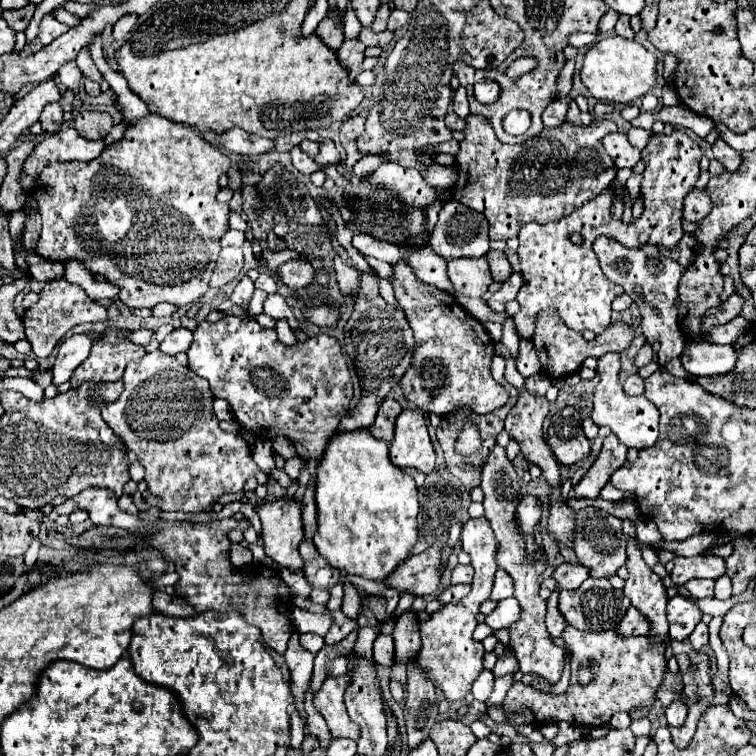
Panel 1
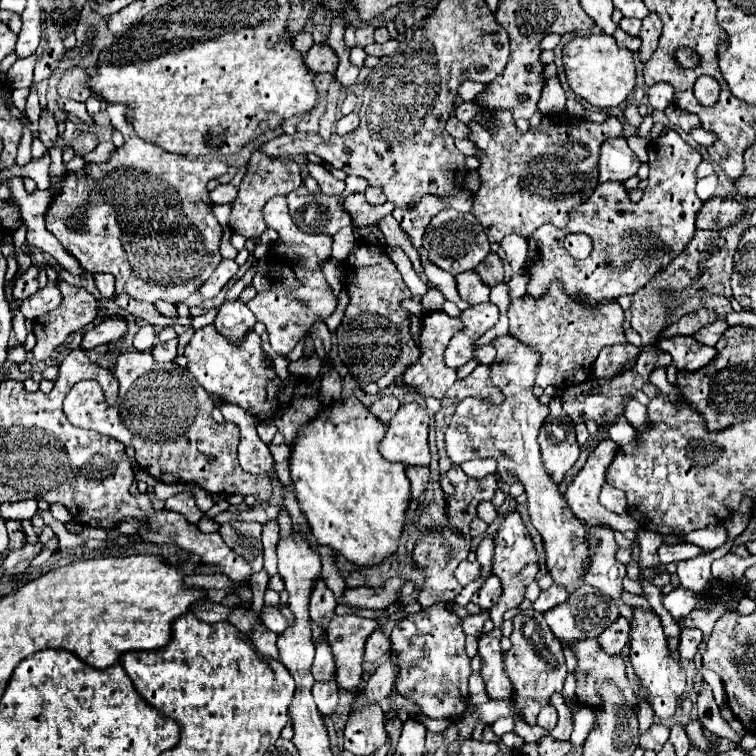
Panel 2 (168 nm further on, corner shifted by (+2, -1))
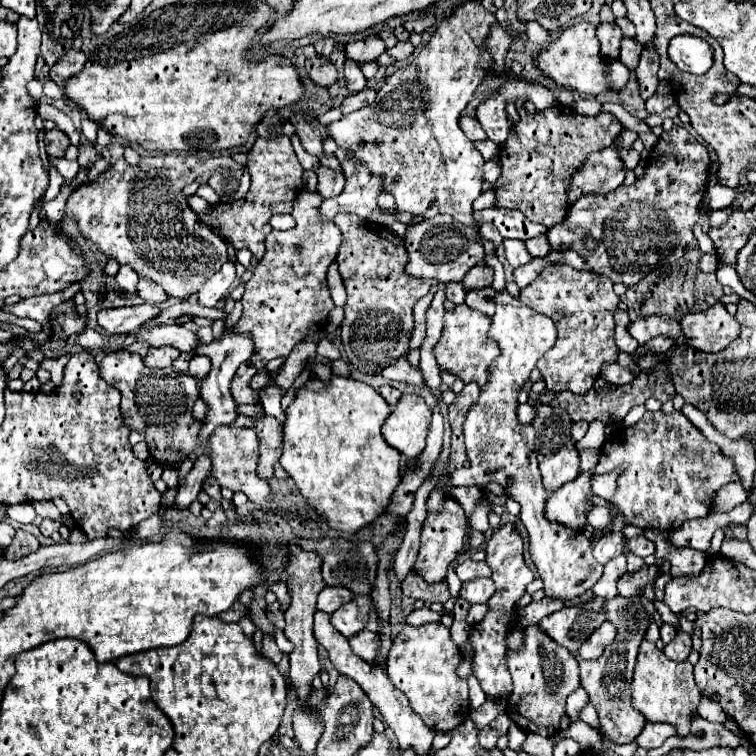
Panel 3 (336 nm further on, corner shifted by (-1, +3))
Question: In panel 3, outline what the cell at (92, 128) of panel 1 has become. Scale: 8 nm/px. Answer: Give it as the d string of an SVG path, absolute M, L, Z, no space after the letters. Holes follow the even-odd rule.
M80 146L80 156L78 156L78 164L80 168L90 168L96 162L96 150L94 146Z

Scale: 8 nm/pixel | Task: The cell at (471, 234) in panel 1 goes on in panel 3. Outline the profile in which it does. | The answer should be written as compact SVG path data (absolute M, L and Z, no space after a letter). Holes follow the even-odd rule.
M438 214L430 220L424 220L404 234L404 248L408 254L408 262L404 272L414 278L436 278L444 284L448 282L460 282L464 274L476 266L484 258L484 248L480 242L476 242L476 228L470 226L456 226L452 216Z

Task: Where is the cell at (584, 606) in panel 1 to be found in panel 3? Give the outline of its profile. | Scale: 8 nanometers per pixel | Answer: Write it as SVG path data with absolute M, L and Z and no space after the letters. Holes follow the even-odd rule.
M592 598L584 606L562 608L560 612L546 616L544 620L538 622L538 626L556 644L564 646L576 656L580 644L606 620L602 608L604 608L604 598Z

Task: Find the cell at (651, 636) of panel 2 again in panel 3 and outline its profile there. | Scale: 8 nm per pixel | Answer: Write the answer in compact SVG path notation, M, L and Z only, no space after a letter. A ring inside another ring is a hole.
M652 622L638 652L638 662L632 674L632 708L636 708L646 722L666 722L672 724L678 732L678 736L690 734L690 722L696 714L696 706L700 702L700 690L694 684L692 678L692 666L680 666L678 662L672 662L664 656L662 650L656 648L656 640L660 638L660 628Z

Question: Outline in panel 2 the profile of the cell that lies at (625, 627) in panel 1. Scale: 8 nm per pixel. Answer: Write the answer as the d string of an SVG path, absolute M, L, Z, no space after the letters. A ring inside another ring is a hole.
M617 618L597 640L607 654L619 654L629 640L629 620Z

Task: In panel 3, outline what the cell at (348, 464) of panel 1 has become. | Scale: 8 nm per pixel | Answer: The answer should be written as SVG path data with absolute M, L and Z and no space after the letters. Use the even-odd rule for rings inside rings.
M310 376L308 382L296 392L292 404L286 408L284 422L284 454L280 464L296 482L300 494L316 512L328 522L330 528L342 532L358 532L372 522L390 504L392 492L400 484L400 452L386 444L382 438L382 424L388 418L390 406L370 384L334 376L330 382L322 382L318 376Z

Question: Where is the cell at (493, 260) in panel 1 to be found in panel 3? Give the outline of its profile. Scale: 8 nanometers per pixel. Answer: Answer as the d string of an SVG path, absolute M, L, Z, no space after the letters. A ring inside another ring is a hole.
M480 260L480 264L476 264L476 268L472 268L468 272L468 276L464 276L462 286L464 286L466 292L476 290L476 288L486 288L486 286L492 284L492 278L494 278L492 268L484 260Z

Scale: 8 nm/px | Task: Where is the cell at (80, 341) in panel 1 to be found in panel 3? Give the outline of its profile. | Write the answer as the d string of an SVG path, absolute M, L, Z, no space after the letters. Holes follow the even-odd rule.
M152 304L140 306L124 306L124 308L110 308L98 314L98 324L110 334L128 334L138 326L146 324L148 320L160 316L160 308Z

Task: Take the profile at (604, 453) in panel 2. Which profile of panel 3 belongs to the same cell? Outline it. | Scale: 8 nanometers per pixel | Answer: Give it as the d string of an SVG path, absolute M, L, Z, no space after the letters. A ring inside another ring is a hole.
M580 474L576 480L564 484L564 488L558 488L554 494L548 496L544 516L556 524L564 524L568 528L580 530L586 524L586 512L592 508L586 502L586 494L592 492L590 486L592 476Z

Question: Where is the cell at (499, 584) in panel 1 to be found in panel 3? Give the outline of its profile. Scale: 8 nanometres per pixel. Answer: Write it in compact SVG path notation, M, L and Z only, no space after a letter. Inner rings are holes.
M476 578L476 580L464 582L462 590L460 590L460 596L470 604L486 602L486 600L490 600L492 594L494 594L492 578Z

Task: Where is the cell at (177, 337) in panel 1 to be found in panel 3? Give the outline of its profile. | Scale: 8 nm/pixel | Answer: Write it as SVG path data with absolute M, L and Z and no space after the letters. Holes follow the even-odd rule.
M172 346L150 348L148 354L144 356L144 364L148 368L168 368L178 356L180 356L180 352L176 348L172 348Z

